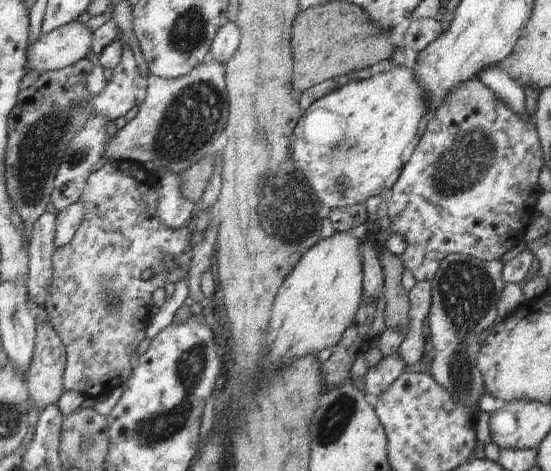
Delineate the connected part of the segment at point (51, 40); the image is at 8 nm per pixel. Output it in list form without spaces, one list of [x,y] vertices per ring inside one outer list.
[[[73,21],[66,25],[56,28],[48,34],[40,34],[40,38],[31,45],[30,51],[26,54],[26,74],[30,74],[30,70],[34,72],[52,72],[52,70],[60,70],[73,66],[76,62],[85,58],[86,54],[91,51],[93,33],[86,28],[84,24]]]

